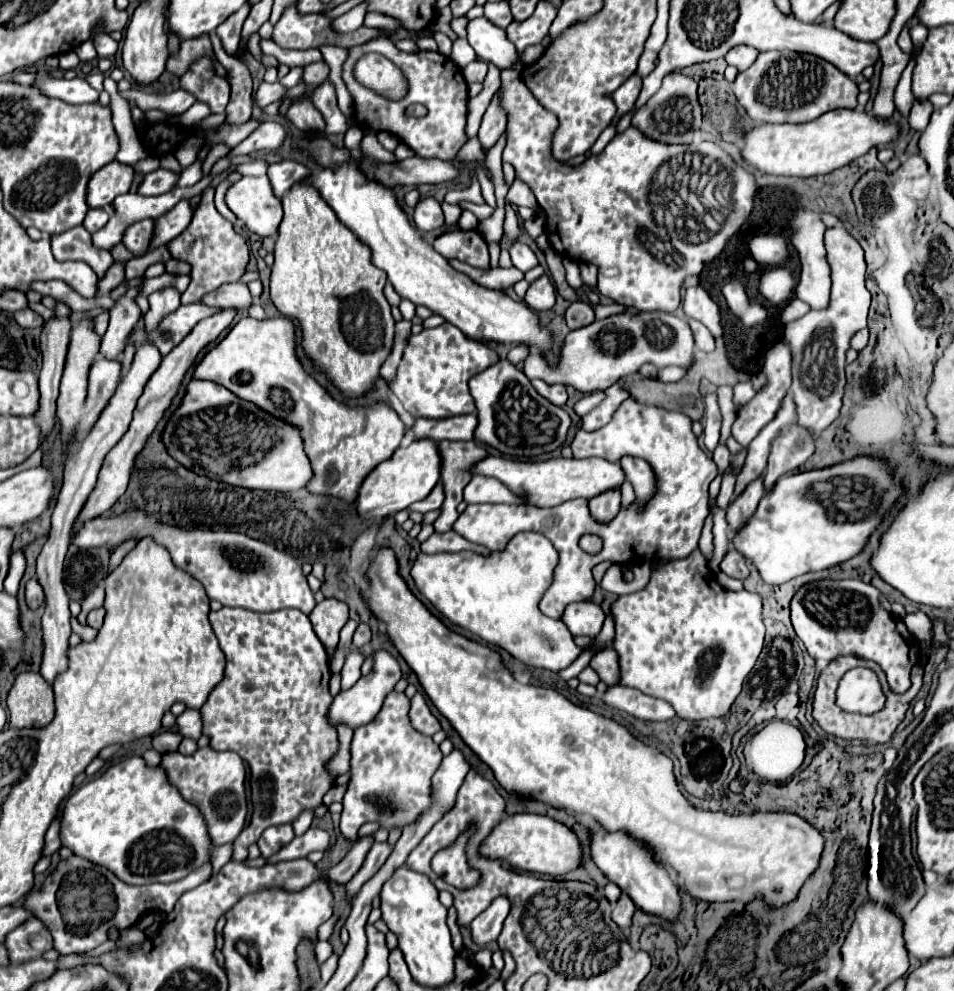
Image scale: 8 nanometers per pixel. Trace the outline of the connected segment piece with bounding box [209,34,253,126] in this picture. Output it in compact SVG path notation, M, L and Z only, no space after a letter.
M215 34L209 36L215 56L219 60L219 64L225 68L227 72L227 80L231 84L231 100L227 104L227 116L225 122L229 124L243 124L251 118L251 108L253 108L253 84L251 84L251 74L247 70L247 66L243 66L243 62L239 58L231 58L225 54L225 50L221 48L221 42Z

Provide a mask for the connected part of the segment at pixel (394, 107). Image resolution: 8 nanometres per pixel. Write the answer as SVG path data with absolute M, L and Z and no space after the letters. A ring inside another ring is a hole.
M375 38L365 44L349 48L349 56L343 62L343 82L353 98L353 118L357 126L389 132L407 144L417 156L421 158L439 158L439 160L453 160L461 146L467 142L465 136L465 120L467 120L467 82L461 74L461 68L453 64L451 58L443 56L441 52L401 52L393 46L387 38ZM357 52L381 52L389 60L397 62L399 68L407 68L409 80L409 96L399 102L387 102L385 98L369 92L353 78L353 64L357 62ZM409 104L423 104L429 114L425 118L407 118L405 106Z

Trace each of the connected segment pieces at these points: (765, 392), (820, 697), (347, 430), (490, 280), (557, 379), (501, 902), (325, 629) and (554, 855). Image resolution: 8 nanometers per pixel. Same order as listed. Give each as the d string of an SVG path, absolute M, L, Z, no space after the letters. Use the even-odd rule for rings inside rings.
M785 342L775 344L771 348L771 352L767 354L765 374L767 374L767 386L761 390L761 394L757 394L757 398L753 398L747 406L741 408L741 412L737 414L732 426L732 436L741 446L747 446L761 432L761 428L775 418L777 410L781 408L781 402L783 402L785 394L789 392L789 386L791 386L791 356L789 356L789 346Z
M839 656L837 660L833 660L821 674L819 674L819 680L817 680L817 692L815 692L815 700L813 700L813 718L821 724L821 728L833 736L839 736L839 738L859 738L859 740L865 740L867 744L885 744L895 728L901 724L907 708L909 708L909 702L917 696L919 688L921 688L921 680L923 680L923 668L917 664L913 670L911 670L911 688L903 694L893 694L893 690L889 688L887 680L885 680L885 672L881 670L881 666L877 666L876 663L869 662L869 660L859 660L857 664L859 666L867 666L871 668L879 678L881 678L881 686L883 686L883 692L887 696L887 702L885 702L885 708L875 712L875 714L869 714L869 716L863 716L863 714L853 714L853 712L845 712L841 710L837 704L835 704L835 690L839 686L839 680L843 678L843 674L857 666L855 664L857 656Z
M285 316L271 320L241 318L235 328L195 364L191 374L195 380L217 382L237 398L257 404L257 408L267 414L293 424L301 434L305 454L313 468L313 478L305 490L311 494L329 494L353 504L367 474L377 464L389 460L399 448L405 424L385 402L367 408L349 408L333 400L311 374L305 374L297 360L293 328L293 322Z
M449 260L449 264L455 270L467 274L475 284L489 288L489 290L505 290L523 278L523 272L519 272L517 268L507 268L507 270L505 268L489 268L489 272L479 272L477 268L467 266L465 262L459 262L459 260Z
M623 312L623 314L617 314L617 316L609 316L605 320L595 320L589 326L583 326L579 330L569 332L565 336L563 348L559 350L559 360L555 362L555 366L547 364L547 360L541 354L531 352L525 358L525 362L523 362L523 372L525 372L525 376L529 380L539 378L539 380L549 382L549 384L573 386L579 392L599 392L599 390L605 390L611 384L615 384L621 376L635 374L639 370L639 366L647 364L647 362L655 364L657 368L665 368L665 366L689 366L693 362L693 350L695 350L693 334L691 334L691 328L689 328L687 320L677 318L677 316L669 314L669 312L631 312L631 314ZM647 330L669 330L669 332L665 336L657 336L655 332L653 332L653 336L649 336L649 334L645 334Z
M497 896L487 910L483 910L473 922L471 922L471 930L473 930L473 940L481 946L489 944L491 940L497 940L503 920L509 914L509 898L507 896Z
M325 598L321 604L313 608L309 614L315 634L327 648L335 648L339 644L339 630L349 620L349 608L345 602L335 598Z
M511 814L505 816L493 828L493 832L489 832L489 836L479 846L479 854L489 860L503 860L523 872L547 874L559 878L571 872L575 866L579 866L581 844L575 838L575 834L561 822L555 822L539 814Z

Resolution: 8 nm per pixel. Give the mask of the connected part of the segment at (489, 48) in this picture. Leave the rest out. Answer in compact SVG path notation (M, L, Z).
M485 16L469 22L467 40L479 58L495 64L501 70L517 64L517 48L507 42L505 30L489 22Z

